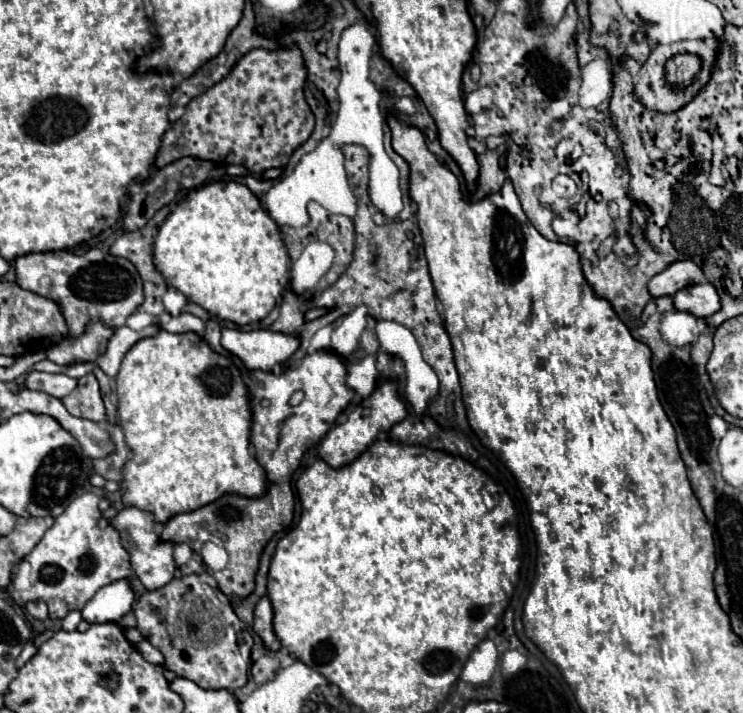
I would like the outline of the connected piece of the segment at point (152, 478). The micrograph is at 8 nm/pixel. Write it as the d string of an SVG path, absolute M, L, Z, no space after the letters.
M160 331L156 337L148 337L148 339L138 341L124 357L124 363L122 363L120 373L116 377L116 393L118 393L120 425L124 429L126 445L132 451L130 463L124 465L124 481L122 481L122 489L124 489L122 497L124 497L126 505L138 507L142 511L150 511L150 513L154 513L158 523L166 523L172 515L198 509L206 503L212 503L214 499L218 499L224 493L238 493L238 495L244 495L244 497L262 497L266 493L266 473L250 451L252 409L248 409L248 389L244 389L240 369L236 367L236 363L230 357L220 355L214 349L210 349L210 345L202 337L198 337L196 333L182 333L180 335L180 333Z

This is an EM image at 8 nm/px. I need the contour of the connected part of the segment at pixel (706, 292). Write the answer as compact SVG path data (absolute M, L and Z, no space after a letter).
M698 283L680 289L674 295L674 307L696 317L710 317L722 307L722 301L712 283Z

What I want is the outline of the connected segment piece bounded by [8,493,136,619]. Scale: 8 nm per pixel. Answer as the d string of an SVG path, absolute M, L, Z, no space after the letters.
M84 493L54 519L54 525L28 555L28 563L32 565L32 587L28 591L16 591L14 587L8 587L18 605L24 605L32 599L42 599L48 605L50 619L64 619L68 611L82 611L82 607L100 587L120 579L128 579L132 583L136 581L128 551L124 545L120 545L120 533L116 533L112 525L100 529L100 517L102 513L98 509L98 497L94 493Z

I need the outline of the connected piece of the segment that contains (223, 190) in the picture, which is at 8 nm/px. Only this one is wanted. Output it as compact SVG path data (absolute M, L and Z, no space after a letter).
M235 180L213 181L190 191L160 225L154 261L170 287L236 325L262 321L290 281L290 257L280 227L258 197Z

